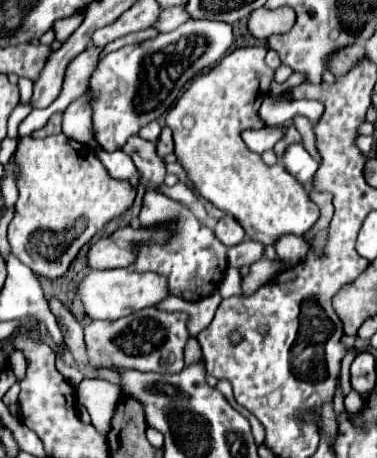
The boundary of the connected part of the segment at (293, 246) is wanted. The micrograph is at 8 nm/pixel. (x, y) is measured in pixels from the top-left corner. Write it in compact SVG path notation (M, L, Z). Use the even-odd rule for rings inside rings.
M280 235L274 243L274 249L280 259L288 261L288 267L294 267L300 263L308 251L308 243L298 235Z

